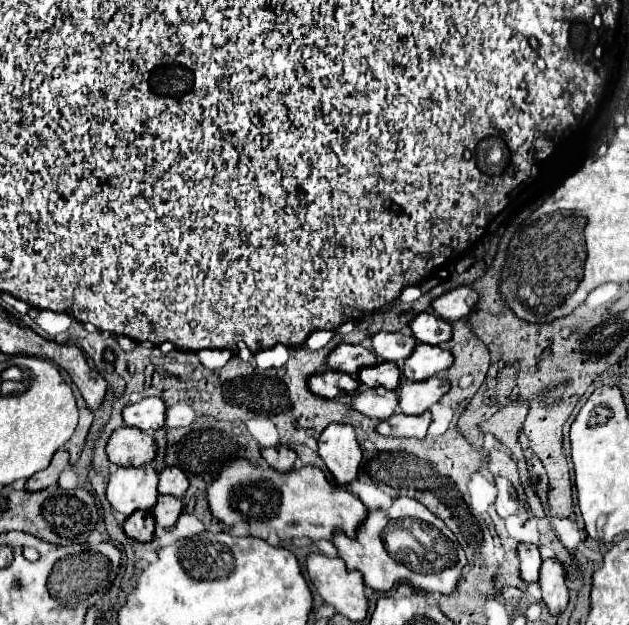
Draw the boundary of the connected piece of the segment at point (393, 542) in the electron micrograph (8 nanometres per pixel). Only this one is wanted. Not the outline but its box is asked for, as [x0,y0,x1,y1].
[331,497,467,595]

